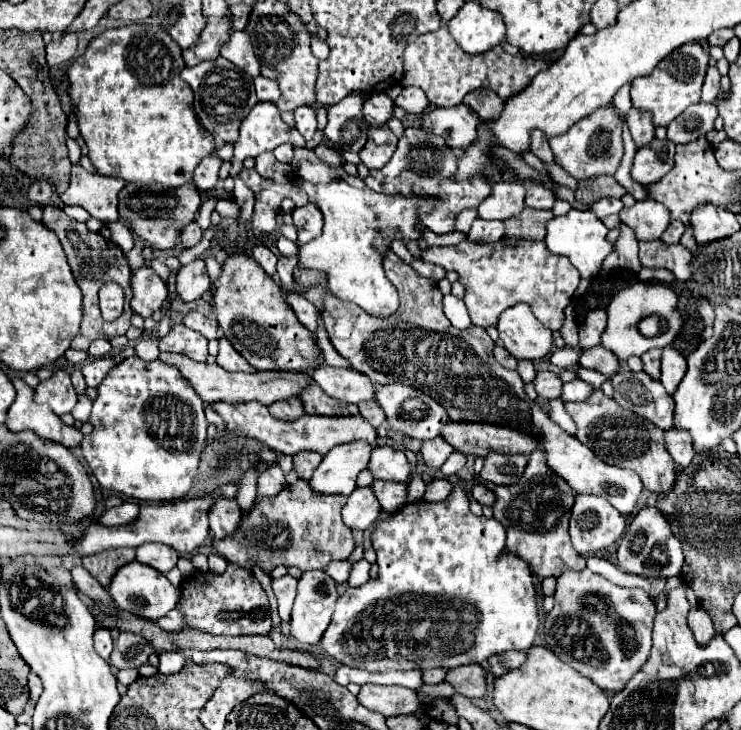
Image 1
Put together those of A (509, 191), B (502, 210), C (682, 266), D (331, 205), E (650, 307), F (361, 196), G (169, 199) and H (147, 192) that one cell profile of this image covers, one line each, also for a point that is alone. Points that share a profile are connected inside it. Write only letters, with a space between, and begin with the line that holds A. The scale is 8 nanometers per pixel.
A B
C
D F
E
G H

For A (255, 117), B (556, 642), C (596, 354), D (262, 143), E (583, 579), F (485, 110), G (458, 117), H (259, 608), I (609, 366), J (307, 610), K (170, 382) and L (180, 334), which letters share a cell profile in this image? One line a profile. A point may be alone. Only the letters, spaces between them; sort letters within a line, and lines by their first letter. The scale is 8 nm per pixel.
A D
B E
C I
F
G
H
J
K
L

